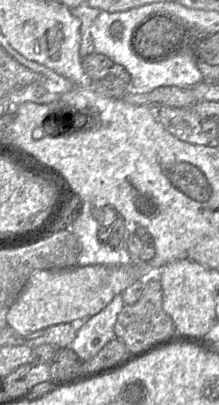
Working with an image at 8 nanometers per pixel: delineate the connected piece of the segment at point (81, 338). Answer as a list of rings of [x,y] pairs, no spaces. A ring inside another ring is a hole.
[[[118,294],[99,313],[85,320],[69,347],[83,361],[93,358],[106,343],[116,337],[114,326],[124,306],[123,294]]]

